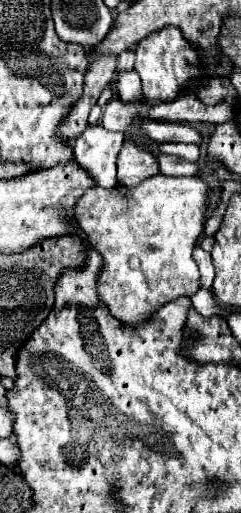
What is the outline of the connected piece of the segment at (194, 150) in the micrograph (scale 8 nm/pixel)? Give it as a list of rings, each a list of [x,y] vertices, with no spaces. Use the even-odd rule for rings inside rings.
[[[158,144],[158,150],[168,156],[178,156],[190,162],[196,162],[200,156],[200,148],[194,144]]]

